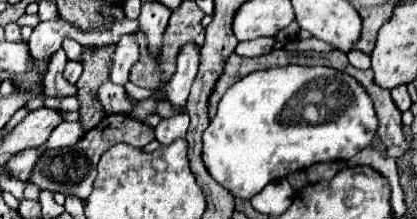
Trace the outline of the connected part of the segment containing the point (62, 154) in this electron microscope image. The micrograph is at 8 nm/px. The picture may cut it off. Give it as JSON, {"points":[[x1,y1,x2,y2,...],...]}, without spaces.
{"points":[[110,114,96,128,88,130,84,134,84,140,80,140,80,144,74,144,68,148,48,150,40,158,40,164,36,164,36,172,32,172,30,180,38,188,46,188,52,192,64,192,66,196,74,194,74,196,80,196,82,200,86,200,92,192,92,182,98,174,98,160,108,148,112,148,118,142,128,142,132,146,144,148,152,140,154,140,154,128,150,124,140,122,140,120,126,116,126,114]]}

